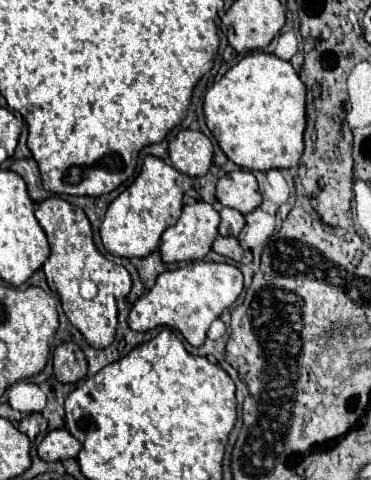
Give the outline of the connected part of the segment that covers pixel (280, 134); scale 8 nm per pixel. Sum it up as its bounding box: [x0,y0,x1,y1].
[205,51,306,169]

